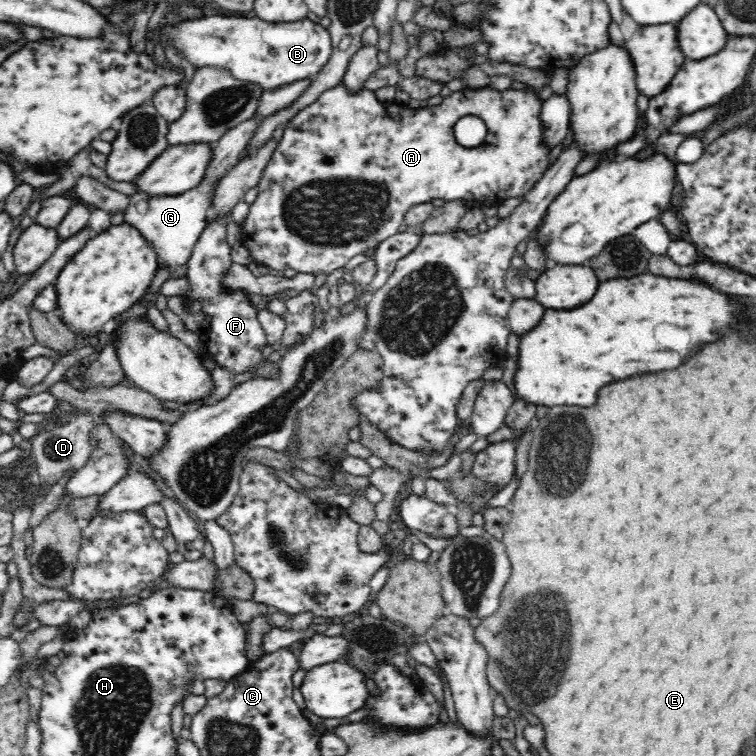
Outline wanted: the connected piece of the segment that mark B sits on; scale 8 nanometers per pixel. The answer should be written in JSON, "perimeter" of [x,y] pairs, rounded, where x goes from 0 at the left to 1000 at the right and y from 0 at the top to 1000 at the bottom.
{"perimeter":[[[298,19],[241,26],[230,32],[214,28],[204,40],[194,40],[194,52],[205,57],[206,65],[213,70],[217,65],[230,65],[233,73],[243,78],[246,85],[251,85],[257,95],[270,90],[299,94],[307,104],[336,111],[347,120],[366,119],[423,97],[437,81],[440,69],[435,41],[414,22],[389,30],[357,30],[348,29],[341,22],[325,24],[320,20],[299,21]]]}

